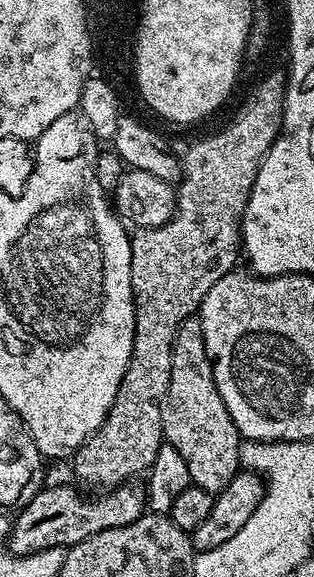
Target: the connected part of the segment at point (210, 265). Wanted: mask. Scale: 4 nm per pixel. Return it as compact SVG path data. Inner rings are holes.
M283 75L268 76L258 81L249 90L244 109L237 114L233 124L190 145L188 153L182 156L182 175L176 188L176 212L172 220L166 222L166 226L142 228L131 233L130 282L132 299L136 301L136 325L130 362L102 426L74 453L77 478L93 484L96 487L93 489L111 490L125 480L137 479L152 467L160 445L165 443L162 401L170 386L170 354L176 332L184 320L193 319L199 313L200 303L206 294L210 294L210 286L237 267L236 252L238 256L242 248L244 211L258 178L260 161L266 158L284 122L285 87Z

